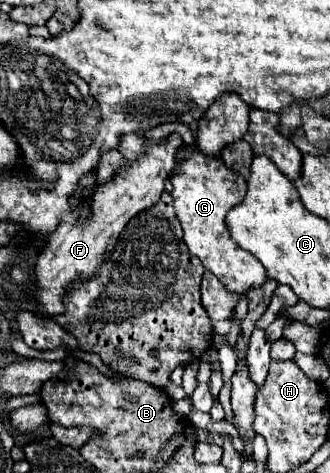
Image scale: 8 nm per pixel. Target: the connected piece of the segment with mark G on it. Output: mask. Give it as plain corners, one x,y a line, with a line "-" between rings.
182,145
180,149
184,149
184,157
176,159
170,183
174,185
174,211
178,221
182,223
184,243
188,245
188,251
196,255
202,265
226,285
228,291
246,293
250,287
262,285
266,281
262,263
252,253
246,253
242,247
234,245
224,221
228,209
242,201
246,193
244,177
228,169
222,157
208,157
196,145

